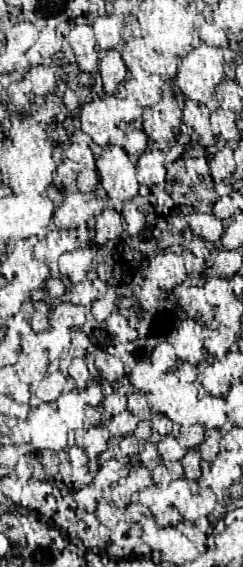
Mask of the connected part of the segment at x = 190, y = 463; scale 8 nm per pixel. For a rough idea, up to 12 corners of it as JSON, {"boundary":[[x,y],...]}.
{"boundary":[[193,448],[181,460],[188,480],[198,481],[202,476],[203,460]]}

